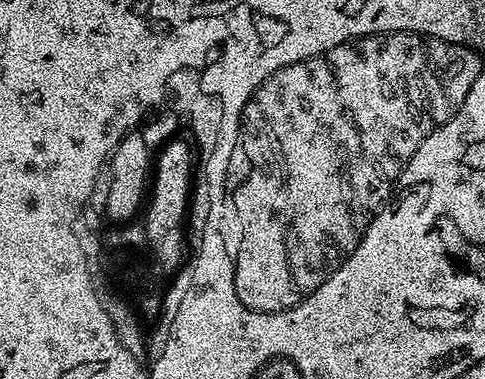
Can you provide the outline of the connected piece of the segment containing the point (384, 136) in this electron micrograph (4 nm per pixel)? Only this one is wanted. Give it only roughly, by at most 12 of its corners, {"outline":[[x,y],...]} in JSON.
{"outline":[[360,36],[243,107],[235,293],[287,316],[463,101],[463,48]]}

